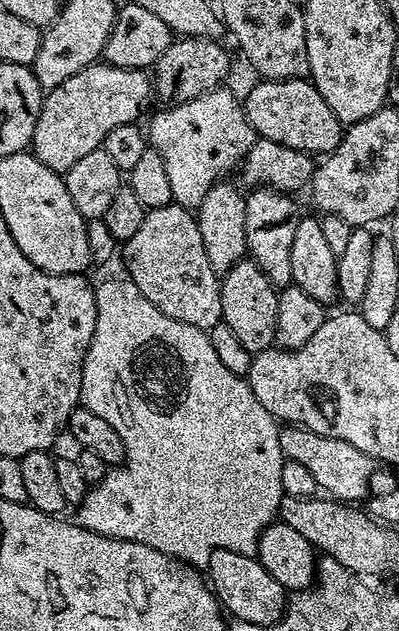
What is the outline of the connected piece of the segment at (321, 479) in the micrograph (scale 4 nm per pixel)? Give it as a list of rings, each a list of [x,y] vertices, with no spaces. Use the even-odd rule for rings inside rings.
[[[290,425],[281,430],[279,444],[286,459],[303,464],[313,475],[315,486],[328,497],[346,504],[357,504],[362,501],[360,498],[370,497],[369,485],[373,482],[373,473],[379,469],[378,463],[367,452],[359,452],[359,448],[347,444],[347,440],[319,436],[303,426]]]

